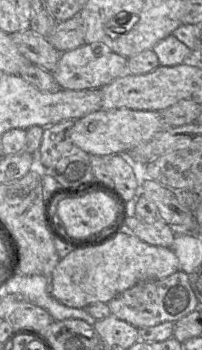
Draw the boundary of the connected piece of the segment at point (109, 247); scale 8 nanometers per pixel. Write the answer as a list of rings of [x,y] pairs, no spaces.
[[[122,231],[98,247],[73,249],[60,259],[49,278],[50,294],[68,307],[85,308],[95,302],[108,303],[139,282],[163,279],[179,270],[179,260],[170,247],[150,245]]]

